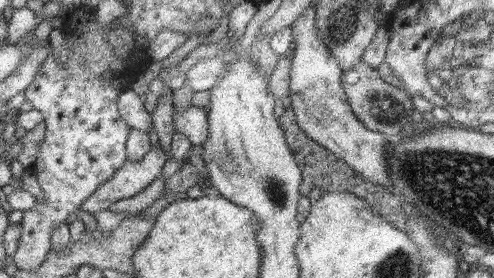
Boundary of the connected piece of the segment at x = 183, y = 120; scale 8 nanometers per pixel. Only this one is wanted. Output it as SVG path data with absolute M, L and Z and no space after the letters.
M191 106L173 113L175 132L185 134L191 143L202 145L209 137L207 111L202 107Z

